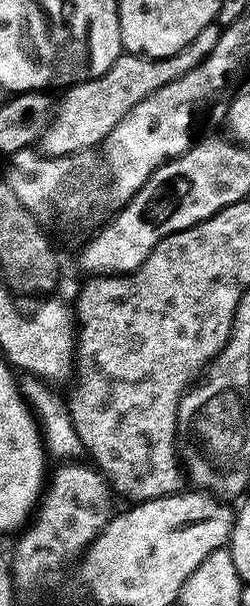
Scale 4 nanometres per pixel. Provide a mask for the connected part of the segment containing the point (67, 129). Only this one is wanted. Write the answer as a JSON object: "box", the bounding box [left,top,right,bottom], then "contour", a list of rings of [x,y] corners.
{"box":[38,23,222,157],"contour":[[[213,23],[202,27],[196,38],[190,39],[182,51],[174,51],[174,55],[165,57],[140,57],[137,53],[121,52],[118,59],[105,73],[94,79],[86,79],[77,85],[67,86],[64,93],[55,102],[48,125],[41,131],[38,140],[39,152],[46,157],[68,157],[80,155],[83,149],[92,149],[99,146],[110,135],[110,131],[128,112],[138,103],[150,95],[154,95],[166,83],[174,83],[174,79],[182,79],[186,71],[194,71],[210,51],[218,43],[222,29],[219,24]]]}

